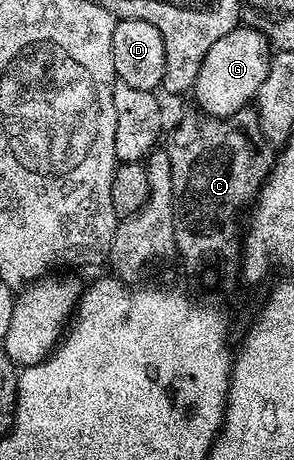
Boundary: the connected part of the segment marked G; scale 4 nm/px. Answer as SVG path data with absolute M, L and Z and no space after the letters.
M239 26L233 28L224 38L219 38L204 54L204 66L196 74L192 96L198 99L203 113L215 118L225 118L247 107L257 97L260 82L268 78L268 66L272 55L272 45L264 34L254 28Z

